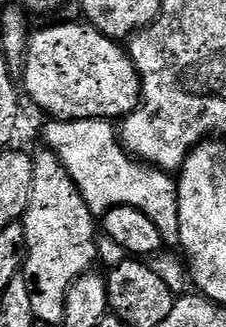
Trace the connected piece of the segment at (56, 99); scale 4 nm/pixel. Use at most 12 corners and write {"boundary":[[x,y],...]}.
{"boundary":[[92,24],[31,33],[23,95],[57,121],[119,121],[140,76]]}

